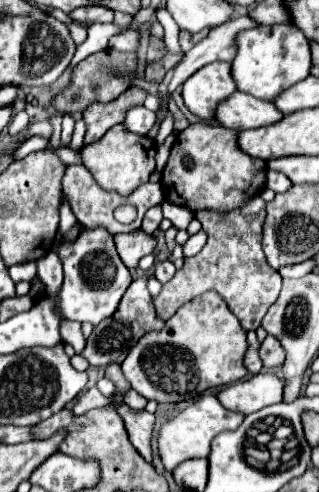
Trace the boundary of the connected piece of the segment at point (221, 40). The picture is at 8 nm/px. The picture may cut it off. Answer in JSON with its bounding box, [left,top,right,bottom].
[158,16,254,102]

